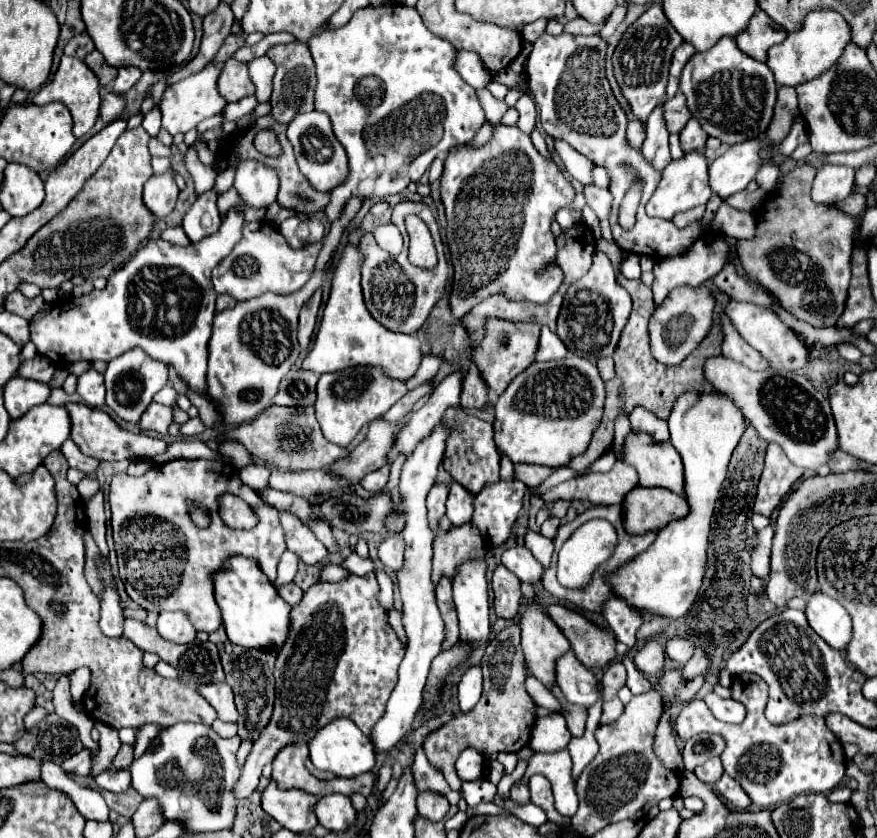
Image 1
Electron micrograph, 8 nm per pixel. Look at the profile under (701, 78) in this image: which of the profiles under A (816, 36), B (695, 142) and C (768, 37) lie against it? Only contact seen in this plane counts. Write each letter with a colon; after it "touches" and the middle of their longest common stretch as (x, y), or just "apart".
A: touches (772, 73)
B: touches (701, 125)
C: touches (745, 52)

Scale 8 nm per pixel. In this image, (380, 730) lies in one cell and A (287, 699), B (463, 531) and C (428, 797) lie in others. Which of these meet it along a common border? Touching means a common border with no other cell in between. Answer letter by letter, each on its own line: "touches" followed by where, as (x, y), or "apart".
A: touches (391, 692)
B: touches (432, 560)
C: apart

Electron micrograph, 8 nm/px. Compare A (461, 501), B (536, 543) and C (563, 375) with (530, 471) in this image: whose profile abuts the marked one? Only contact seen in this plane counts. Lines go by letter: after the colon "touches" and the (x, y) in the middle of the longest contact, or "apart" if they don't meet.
A: apart
B: apart
C: touches (536, 464)

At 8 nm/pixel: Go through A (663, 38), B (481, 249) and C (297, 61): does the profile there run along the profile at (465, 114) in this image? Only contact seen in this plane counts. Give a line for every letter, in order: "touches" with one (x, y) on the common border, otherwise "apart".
A: apart
B: touches (457, 146)
C: touches (315, 73)

